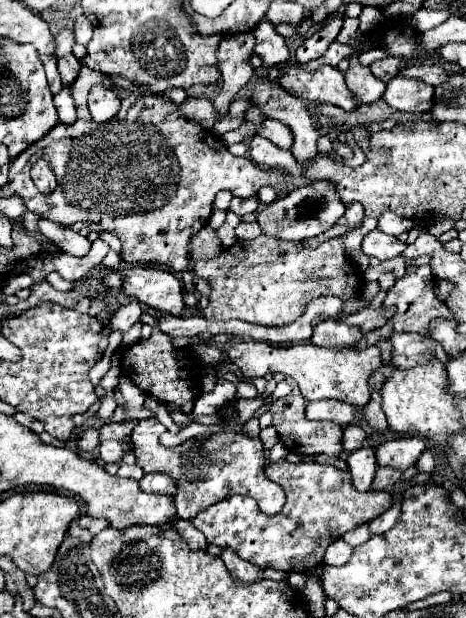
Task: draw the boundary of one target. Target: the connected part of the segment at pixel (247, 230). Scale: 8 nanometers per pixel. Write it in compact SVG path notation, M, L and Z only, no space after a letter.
M239 223L237 225L237 239L245 239L245 241L251 241L255 237L261 235L261 229L257 223Z

